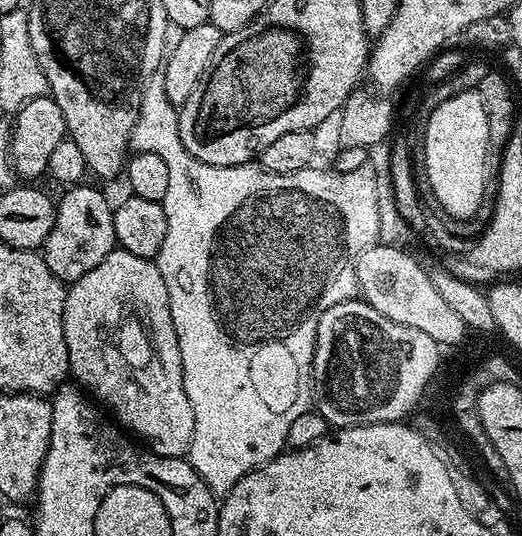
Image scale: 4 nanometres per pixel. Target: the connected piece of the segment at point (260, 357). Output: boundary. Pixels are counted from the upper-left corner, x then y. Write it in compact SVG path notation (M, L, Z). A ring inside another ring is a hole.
M157 71L147 78L141 95L139 114L135 118L135 126L129 135L129 147L133 152L150 152L159 154L167 165L167 194L163 201L167 214L167 238L163 238L163 246L155 258L159 274L163 274L163 282L167 282L167 298L171 306L171 322L175 326L175 334L179 342L179 354L183 362L183 386L187 390L187 398L195 414L195 434L191 438L188 462L203 478L205 485L213 491L213 495L221 498L232 490L248 472L253 472L260 464L280 456L286 451L287 430L291 430L291 422L299 418L299 414L310 411L314 399L311 387L311 369L313 367L313 343L317 337L317 319L331 306L339 302L347 302L358 295L357 265L354 263L361 253L372 244L378 243L381 232L381 204L377 201L377 176L369 168L353 168L350 172L324 172L316 166L308 166L294 173L279 174L265 171L256 163L236 164L235 166L211 166L199 162L191 154L185 152L179 138L178 109L169 100L165 85L164 71Z

